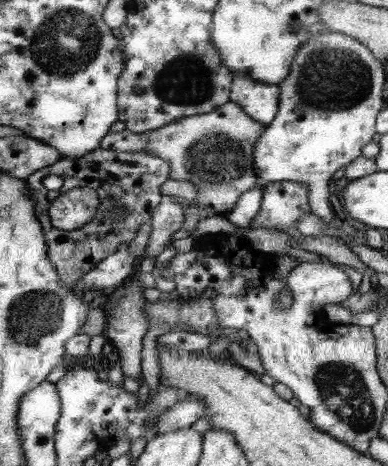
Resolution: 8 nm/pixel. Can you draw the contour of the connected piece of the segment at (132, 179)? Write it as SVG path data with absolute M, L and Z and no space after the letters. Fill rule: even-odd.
M98 147L89 150L83 157L61 158L52 166L46 166L44 170L37 170L25 178L27 189L35 200L36 218L43 226L48 258L66 288L76 290L84 274L109 254L114 254L120 245L130 243L137 235L140 225L150 222L152 213L163 199L160 186L169 179L170 169L167 160L146 151L131 153ZM49 174L62 176L64 185L54 191L46 189L42 180ZM76 187L90 187L96 191L99 198L98 210L94 218L82 228L60 230L48 218L49 205L59 195Z

